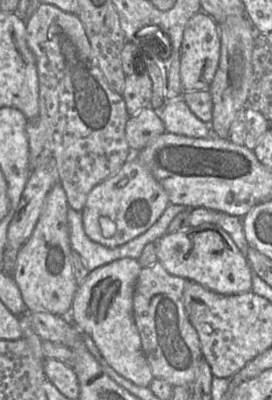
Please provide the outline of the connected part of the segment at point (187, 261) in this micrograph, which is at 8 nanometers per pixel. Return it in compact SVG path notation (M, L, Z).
M204 223L181 231L166 233L156 242L158 261L172 275L196 282L222 295L251 291L252 269L231 236L214 223Z

